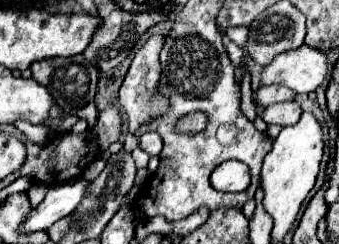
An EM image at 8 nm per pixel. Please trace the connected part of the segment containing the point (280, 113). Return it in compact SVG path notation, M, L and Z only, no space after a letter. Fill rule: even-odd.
M288 101L288 103L270 105L262 117L266 123L278 123L278 125L286 127L286 125L294 125L300 119L300 115L302 115L302 109L298 107L298 103Z

